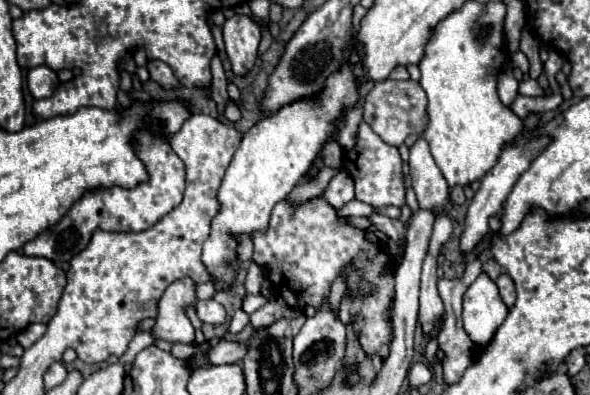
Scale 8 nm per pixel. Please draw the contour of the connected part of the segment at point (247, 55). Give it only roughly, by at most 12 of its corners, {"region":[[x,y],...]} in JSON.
{"region":[[250,16],[224,22],[226,54],[236,74],[256,62],[260,26]]}

